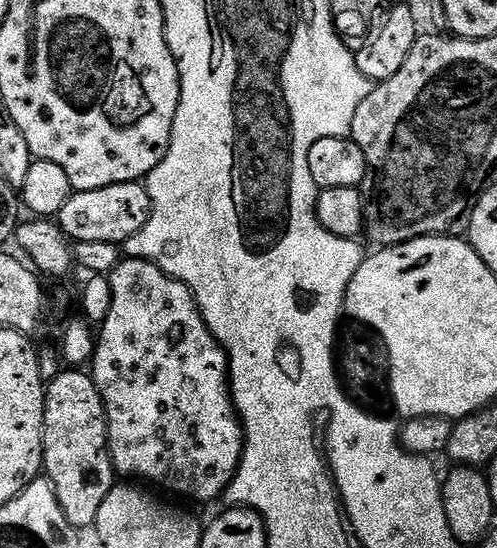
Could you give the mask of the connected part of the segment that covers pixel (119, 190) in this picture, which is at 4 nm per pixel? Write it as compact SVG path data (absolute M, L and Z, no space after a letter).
M142 181L109 184L101 188L72 190L65 204L61 204L57 225L68 239L74 241L109 241L123 243L145 224L151 211L151 201Z

